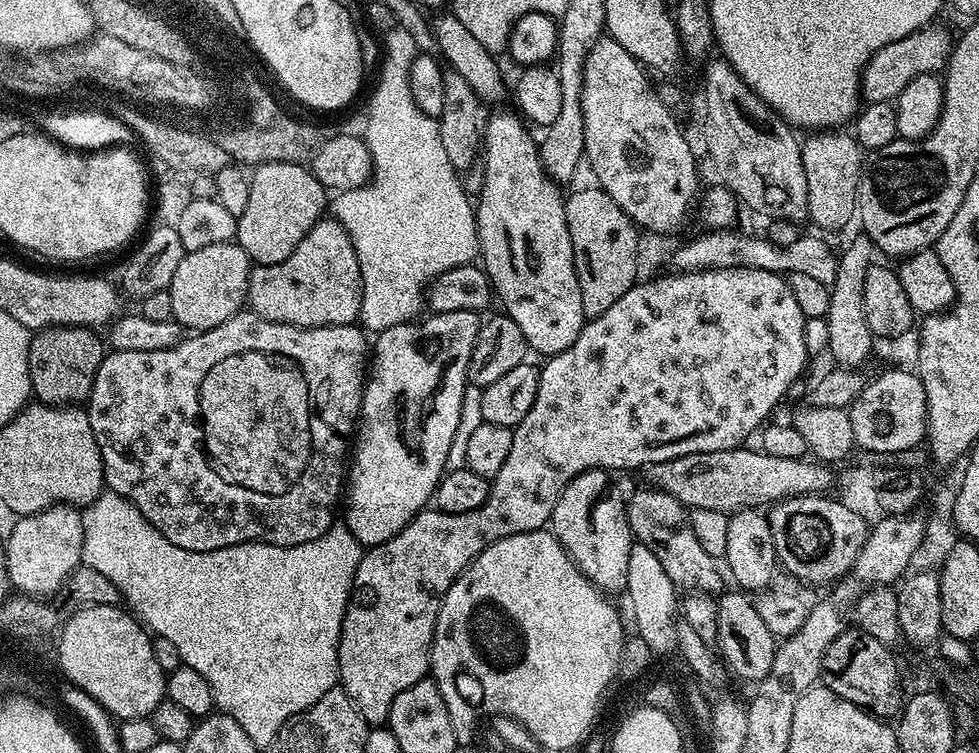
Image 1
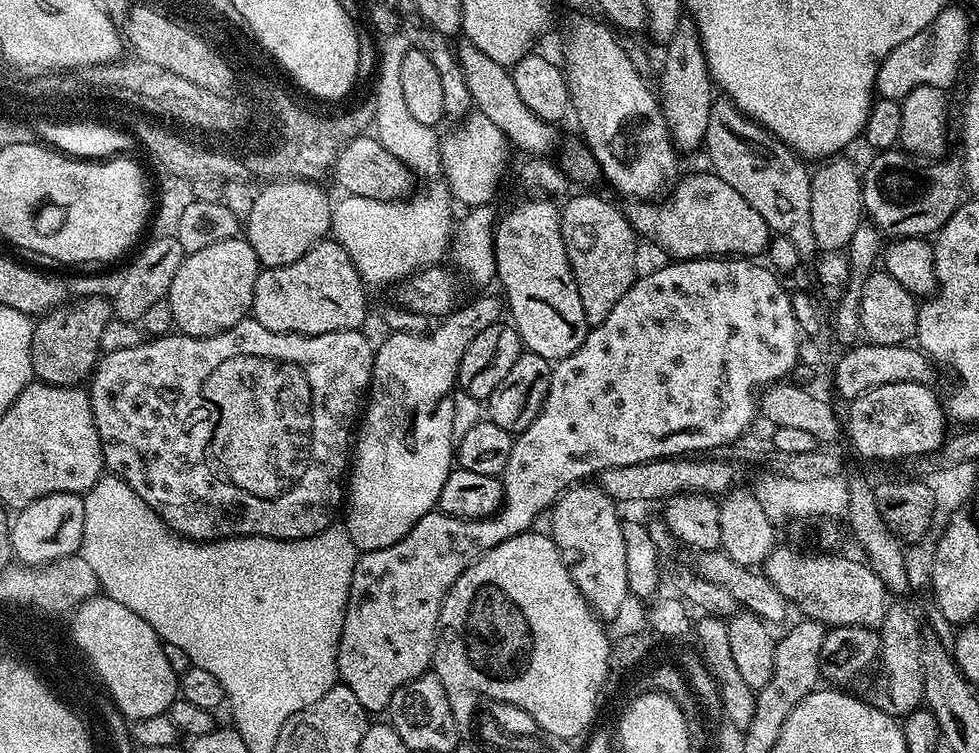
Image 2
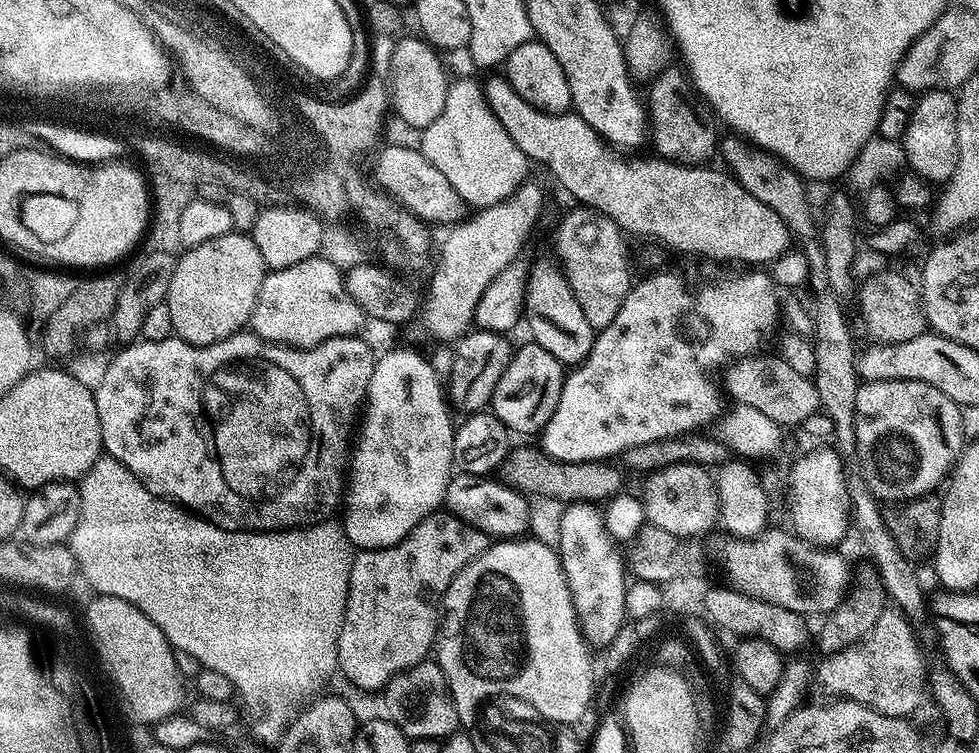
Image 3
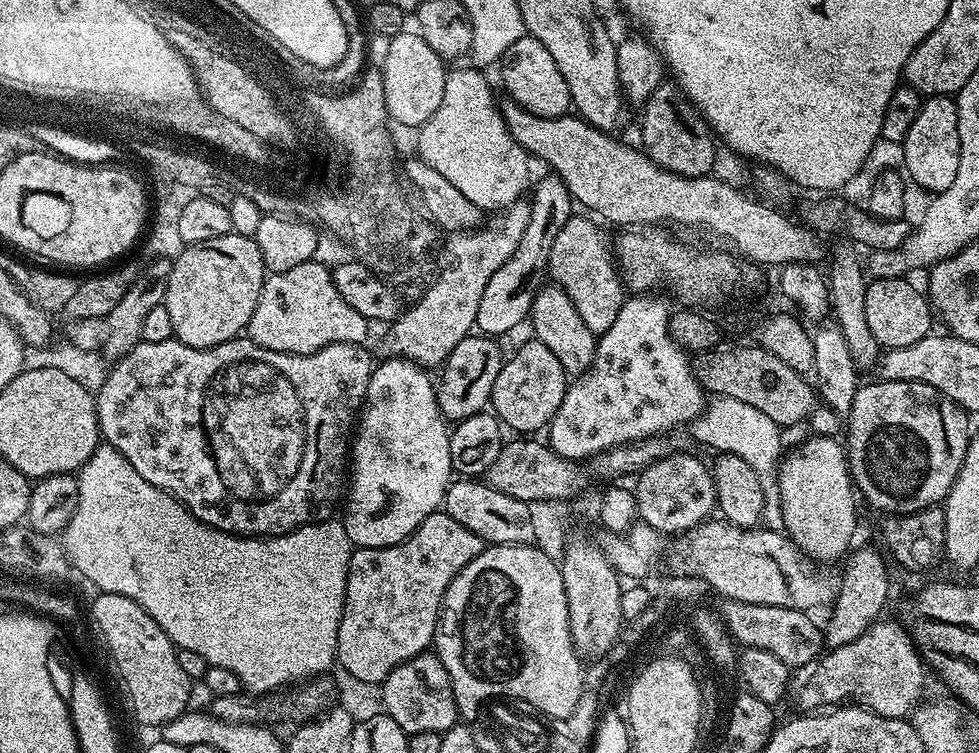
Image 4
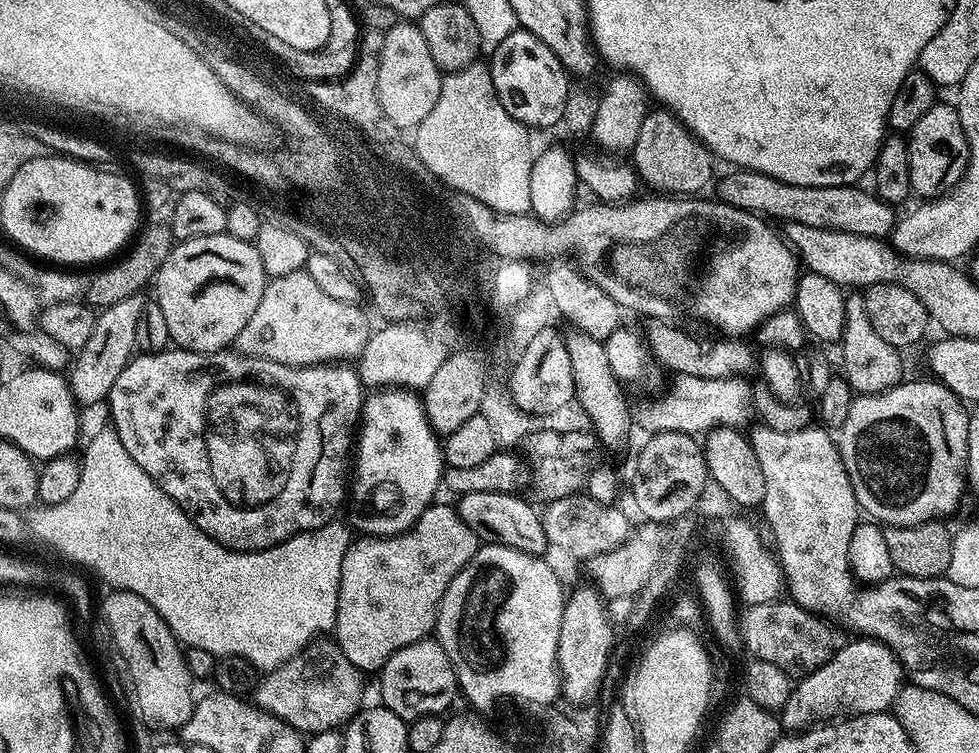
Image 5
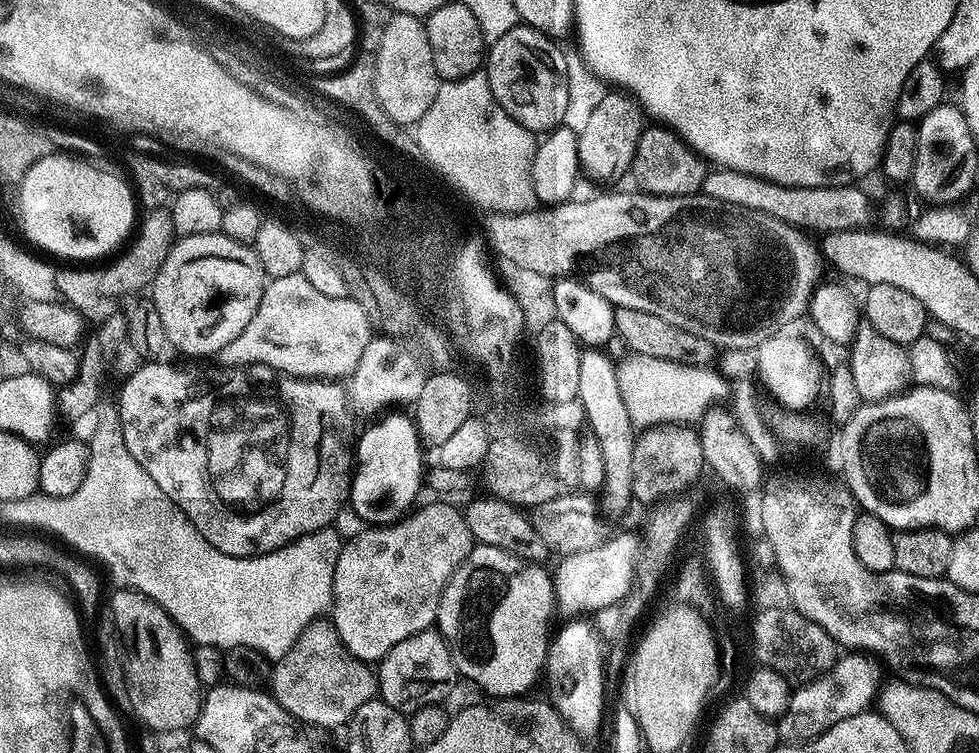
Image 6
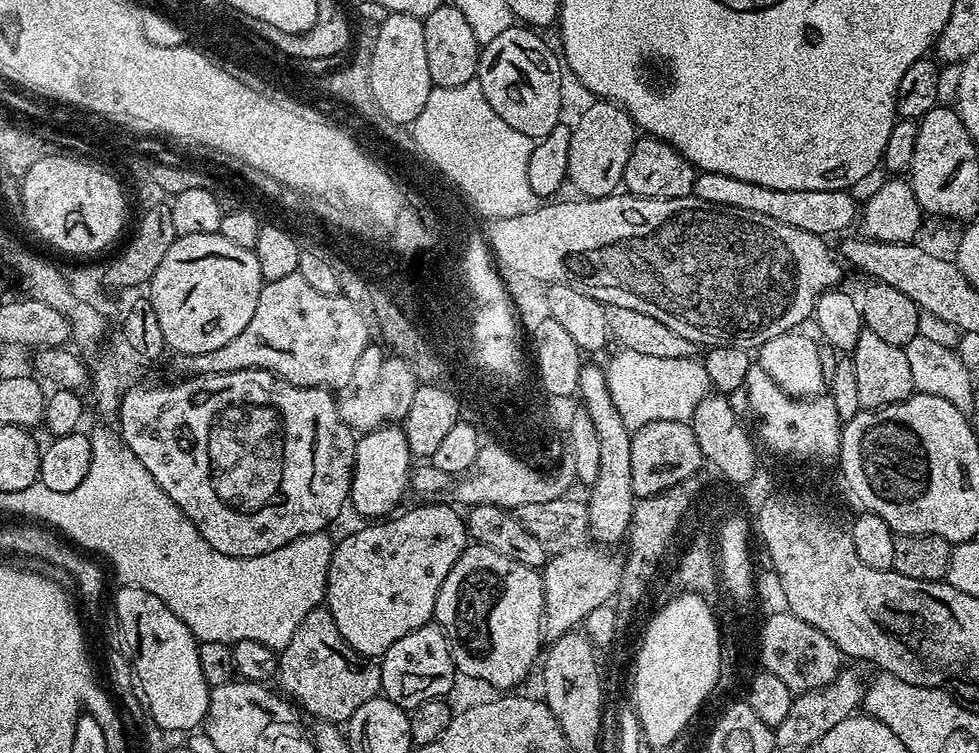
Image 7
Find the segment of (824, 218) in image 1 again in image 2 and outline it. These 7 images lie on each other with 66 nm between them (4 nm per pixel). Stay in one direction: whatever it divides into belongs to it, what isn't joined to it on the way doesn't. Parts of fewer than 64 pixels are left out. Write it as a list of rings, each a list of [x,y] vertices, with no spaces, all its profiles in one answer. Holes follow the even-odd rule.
[[[847,155],[829,156],[815,165],[810,186],[810,226],[820,252],[838,252],[847,249],[850,244],[864,212],[861,183],[861,173]]]

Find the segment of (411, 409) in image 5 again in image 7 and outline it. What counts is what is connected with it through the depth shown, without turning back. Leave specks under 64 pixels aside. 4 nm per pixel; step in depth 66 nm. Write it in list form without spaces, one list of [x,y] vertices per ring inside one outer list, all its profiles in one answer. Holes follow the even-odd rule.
[[[385,426],[375,428],[373,432],[365,432],[356,442],[356,464],[352,467],[352,494],[351,507],[356,507],[356,512],[364,518],[384,518],[397,511],[396,503],[404,496],[404,491],[410,488],[410,473],[414,467],[414,457],[408,448],[407,436],[403,427]]]

